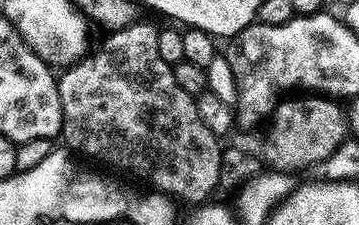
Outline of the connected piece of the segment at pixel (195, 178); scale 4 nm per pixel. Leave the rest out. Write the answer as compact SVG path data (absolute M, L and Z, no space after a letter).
M135 20L133 25L115 29L103 36L106 38L103 39L102 46L99 49L97 46L89 59L69 66L63 72L66 74L58 77L62 108L60 137L61 140L66 140L65 148L73 151L79 158L99 161L118 173L127 173L128 176L143 181L146 184L143 186L149 187L153 192L165 193L175 202L187 201L190 207L198 207L209 202L213 198L210 196L214 189L219 188L223 146L220 138L208 131L208 127L204 127L196 97L176 83L173 68L164 63L164 59L160 59L160 51L156 48L159 26L149 25L142 20Z

